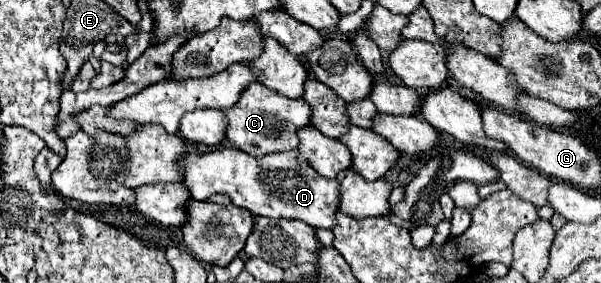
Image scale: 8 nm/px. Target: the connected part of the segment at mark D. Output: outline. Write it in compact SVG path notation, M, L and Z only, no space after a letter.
M219 149L203 155L187 153L177 163L183 171L181 183L197 201L205 201L215 193L225 193L235 205L251 211L253 215L299 219L311 227L323 229L331 229L335 225L337 179L325 179L319 173L313 173L307 163L297 161L295 151L271 153L259 159L239 149Z

